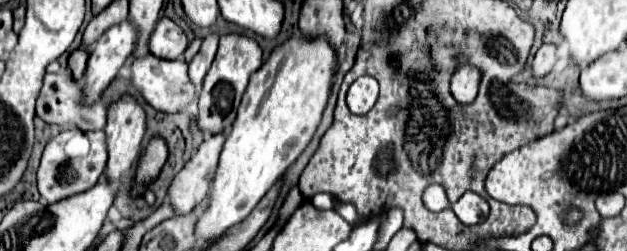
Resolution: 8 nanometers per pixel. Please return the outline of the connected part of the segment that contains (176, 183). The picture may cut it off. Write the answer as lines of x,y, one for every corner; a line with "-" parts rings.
217,134
205,140
183,166
183,170
173,178
167,192
167,202
173,206
175,216
189,214
207,198
209,182
215,174
223,142
225,134

